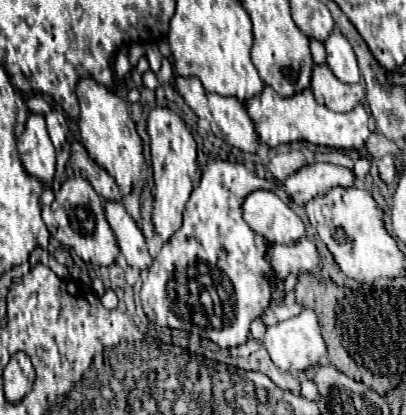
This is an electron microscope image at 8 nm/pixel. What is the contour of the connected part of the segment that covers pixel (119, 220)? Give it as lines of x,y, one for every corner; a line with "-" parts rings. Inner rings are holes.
107,202
105,216
107,216
111,230
115,232
117,244
119,244
121,254
125,256
127,264
137,270
149,270
153,258
147,250
141,230
137,228
135,220
127,214
125,206
117,206
117,202

